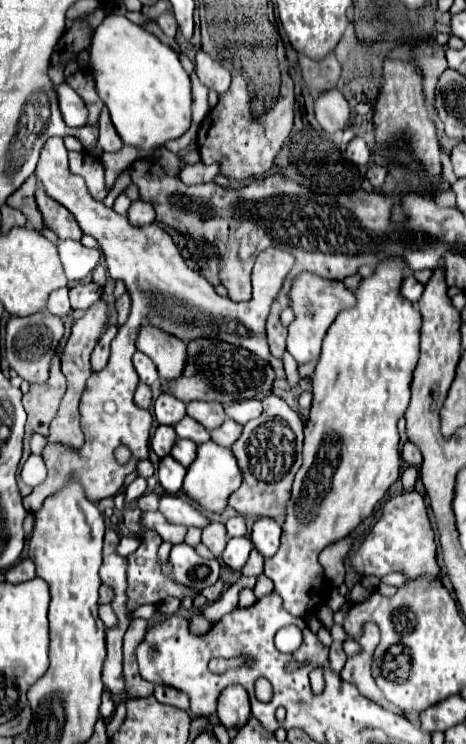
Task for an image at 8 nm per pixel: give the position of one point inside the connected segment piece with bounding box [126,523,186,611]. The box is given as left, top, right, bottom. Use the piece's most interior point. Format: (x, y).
(146, 583)

